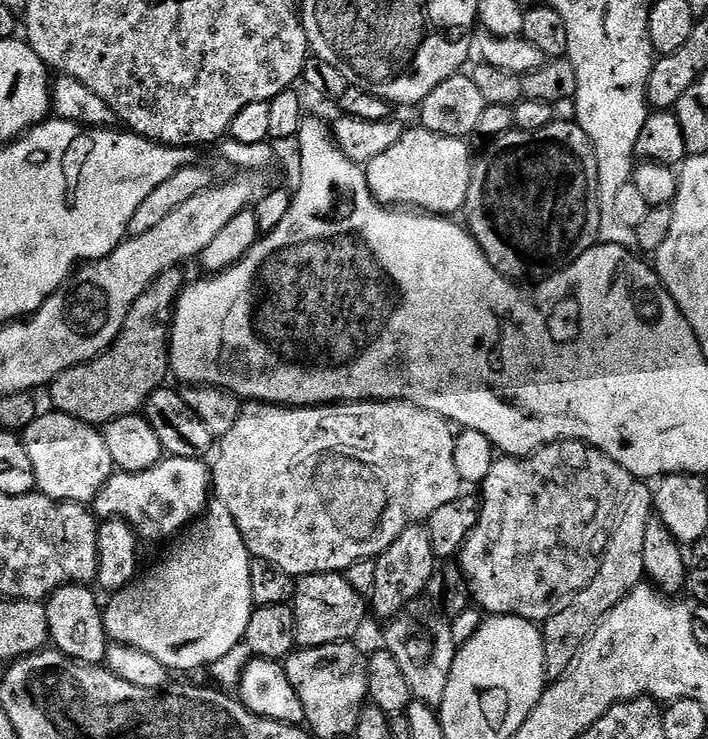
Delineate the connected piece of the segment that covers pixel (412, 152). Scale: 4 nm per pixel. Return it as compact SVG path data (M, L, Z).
M419 126L409 127L398 142L386 150L386 154L378 154L378 158L364 168L370 194L385 206L399 206L404 210L419 210L445 218L455 217L455 212L463 209L468 197L474 167L474 156L468 153L467 147L469 145L461 138L434 134Z

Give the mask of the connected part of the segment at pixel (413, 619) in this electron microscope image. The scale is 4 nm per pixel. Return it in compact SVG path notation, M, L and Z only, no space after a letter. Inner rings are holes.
M420 606L405 608L385 627L388 629L384 632L383 647L394 654L402 674L406 674L406 682L410 682L413 697L439 709L442 698L446 698L446 682L450 682L458 645L452 637L452 625L443 615L435 616L428 608L416 607Z

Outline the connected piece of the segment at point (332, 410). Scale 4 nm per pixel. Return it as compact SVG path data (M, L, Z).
M358 400L339 404L318 404L306 408L285 406L283 404L266 404L248 402L241 407L238 422L225 436L219 437L214 448L216 461L211 461L212 486L215 499L230 510L242 538L246 542L249 553L257 560L274 562L278 570L286 570L286 574L294 577L310 574L326 574L338 572L343 574L354 562L359 560L375 560L383 554L411 524L424 524L446 502L454 502L462 495L462 481L458 474L458 466L454 466L454 442L457 433L449 421L430 410L422 410L405 400Z

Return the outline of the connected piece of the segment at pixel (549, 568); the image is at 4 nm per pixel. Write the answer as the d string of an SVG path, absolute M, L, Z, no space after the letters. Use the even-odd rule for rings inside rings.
M556 440L523 458L501 455L479 489L478 526L470 530L458 557L461 570L472 576L471 603L489 617L549 620L568 597L590 586L598 574L600 557L633 482L633 476L618 462L580 440Z

